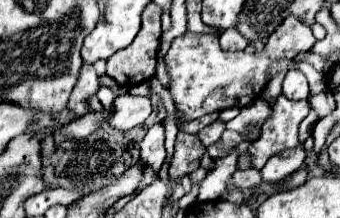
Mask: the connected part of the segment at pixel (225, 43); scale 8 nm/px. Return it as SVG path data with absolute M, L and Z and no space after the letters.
M234 27L223 31L219 42L221 48L227 51L242 51L251 43L250 40L244 38Z

